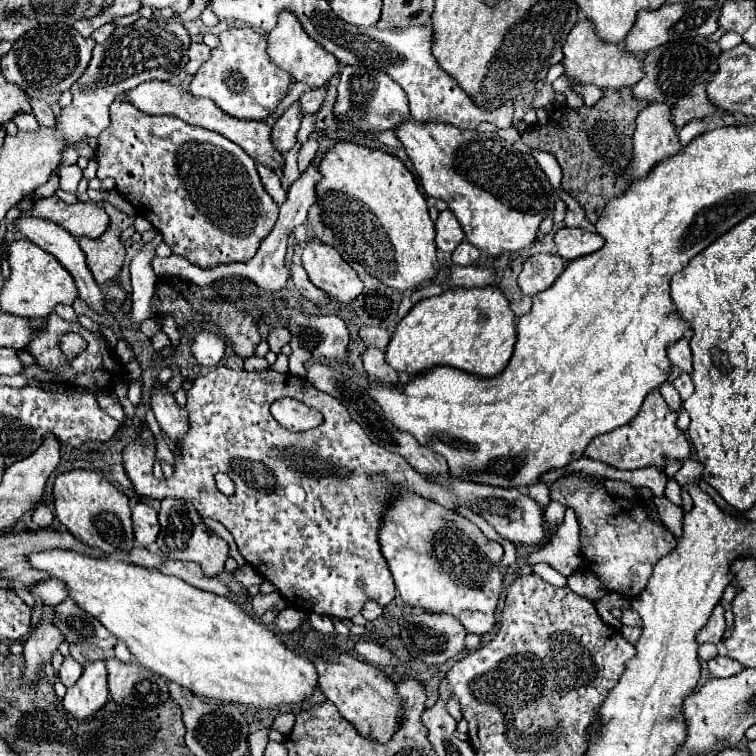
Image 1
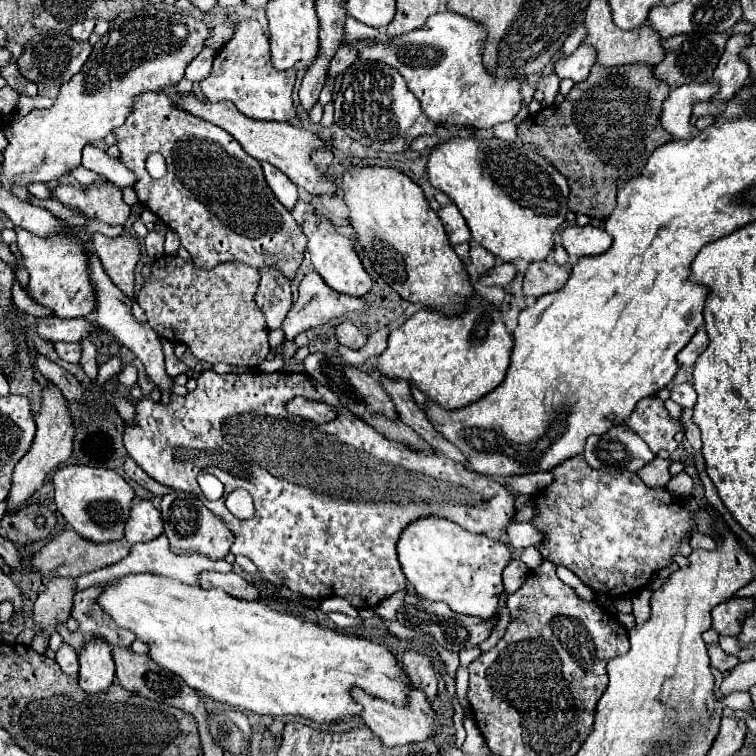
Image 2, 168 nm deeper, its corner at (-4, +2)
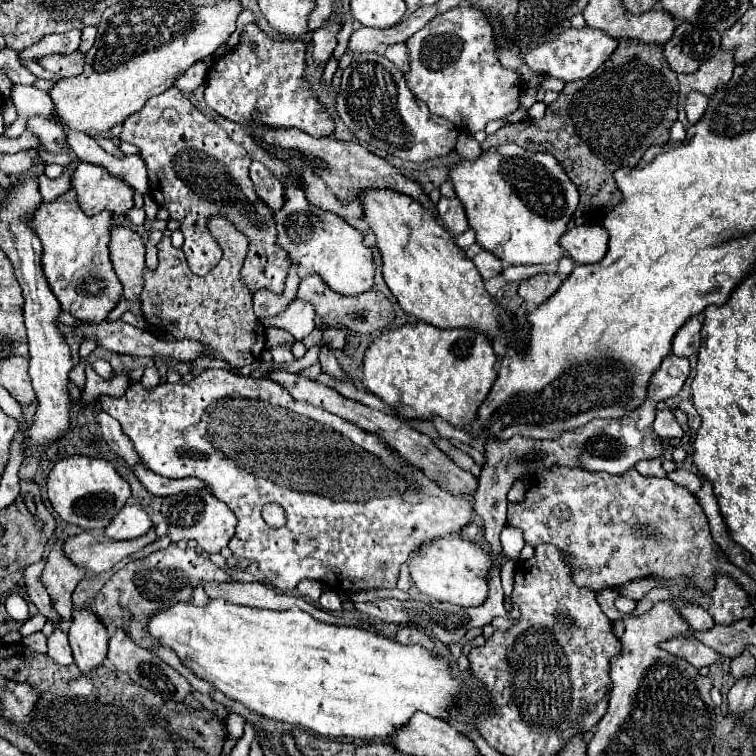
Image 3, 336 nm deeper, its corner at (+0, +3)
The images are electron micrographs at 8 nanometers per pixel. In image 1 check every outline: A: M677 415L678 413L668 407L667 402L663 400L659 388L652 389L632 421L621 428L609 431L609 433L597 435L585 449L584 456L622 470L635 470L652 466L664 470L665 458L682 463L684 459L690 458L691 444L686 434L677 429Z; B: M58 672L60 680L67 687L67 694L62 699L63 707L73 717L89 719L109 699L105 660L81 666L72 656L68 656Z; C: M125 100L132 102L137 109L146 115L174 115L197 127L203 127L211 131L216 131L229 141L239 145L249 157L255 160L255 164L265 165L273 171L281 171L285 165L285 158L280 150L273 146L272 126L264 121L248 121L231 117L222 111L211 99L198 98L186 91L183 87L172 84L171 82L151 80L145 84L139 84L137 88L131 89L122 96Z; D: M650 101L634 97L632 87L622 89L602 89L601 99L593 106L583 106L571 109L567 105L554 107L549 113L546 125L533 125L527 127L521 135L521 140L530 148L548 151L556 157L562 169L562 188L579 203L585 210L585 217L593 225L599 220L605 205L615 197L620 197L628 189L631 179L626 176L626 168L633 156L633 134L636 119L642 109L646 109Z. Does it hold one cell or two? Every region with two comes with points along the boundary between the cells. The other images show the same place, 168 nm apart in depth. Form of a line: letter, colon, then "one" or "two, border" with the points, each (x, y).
A: one
B: two, border (84, 666), (78, 679), (67, 689)
C: one
D: one

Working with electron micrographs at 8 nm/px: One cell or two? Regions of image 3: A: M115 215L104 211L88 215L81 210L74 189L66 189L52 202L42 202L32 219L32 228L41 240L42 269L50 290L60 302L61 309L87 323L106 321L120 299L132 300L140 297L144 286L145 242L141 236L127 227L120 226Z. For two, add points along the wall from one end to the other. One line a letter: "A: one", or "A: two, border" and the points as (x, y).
A: two, border (118, 223), (110, 231), (108, 250), (112, 268), (122, 286), (122, 298)

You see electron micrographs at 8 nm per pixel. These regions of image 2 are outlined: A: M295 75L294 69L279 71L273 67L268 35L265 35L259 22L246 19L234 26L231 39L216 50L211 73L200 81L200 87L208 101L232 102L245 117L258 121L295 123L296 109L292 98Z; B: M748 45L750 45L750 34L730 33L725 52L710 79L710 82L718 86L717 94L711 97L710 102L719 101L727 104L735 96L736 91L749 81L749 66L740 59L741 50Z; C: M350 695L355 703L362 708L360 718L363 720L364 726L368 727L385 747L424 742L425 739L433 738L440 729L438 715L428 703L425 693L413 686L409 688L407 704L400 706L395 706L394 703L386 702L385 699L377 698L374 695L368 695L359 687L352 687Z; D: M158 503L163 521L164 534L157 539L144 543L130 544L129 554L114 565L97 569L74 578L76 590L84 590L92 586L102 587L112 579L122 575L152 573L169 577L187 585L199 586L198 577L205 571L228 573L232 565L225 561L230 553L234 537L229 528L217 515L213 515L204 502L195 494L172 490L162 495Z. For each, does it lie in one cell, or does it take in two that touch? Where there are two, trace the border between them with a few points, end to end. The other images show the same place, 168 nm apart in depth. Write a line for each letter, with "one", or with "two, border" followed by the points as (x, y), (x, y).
A: one
B: one
C: one
D: two, border (164, 533), (168, 544), (175, 551), (184, 553), (195, 552), (213, 560), (223, 560)

